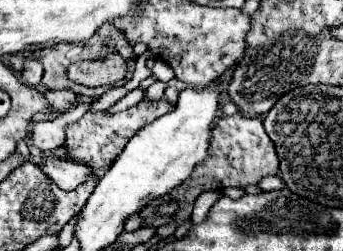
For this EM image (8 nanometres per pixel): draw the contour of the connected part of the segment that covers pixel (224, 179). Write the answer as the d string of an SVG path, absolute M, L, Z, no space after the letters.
M241 113L235 115L223 115L217 125L213 127L213 143L209 147L209 159L199 165L199 171L195 171L193 177L183 181L179 187L175 187L171 193L153 199L151 205L139 217L147 223L153 223L153 207L157 203L163 203L165 199L177 199L181 203L179 213L173 217L177 225L191 221L191 211L193 211L193 201L201 191L223 191L225 187L247 187L247 185L257 185L263 177L267 175L279 175L279 157L275 151L275 145L271 143L269 135L263 129L263 119L261 117L245 117Z

